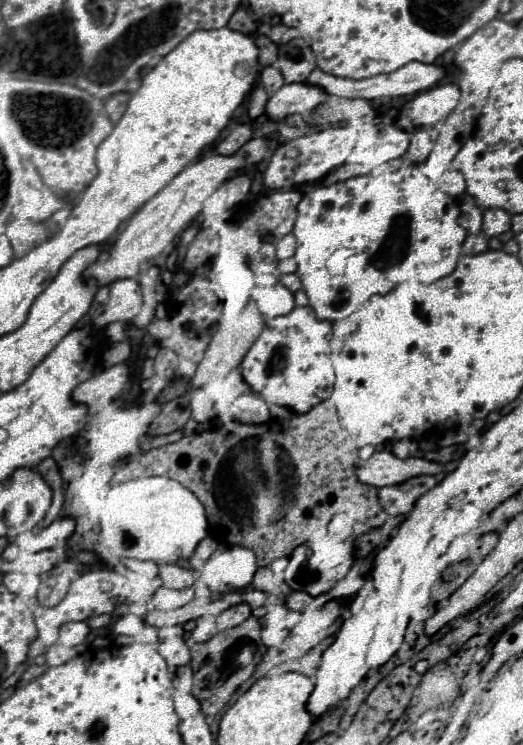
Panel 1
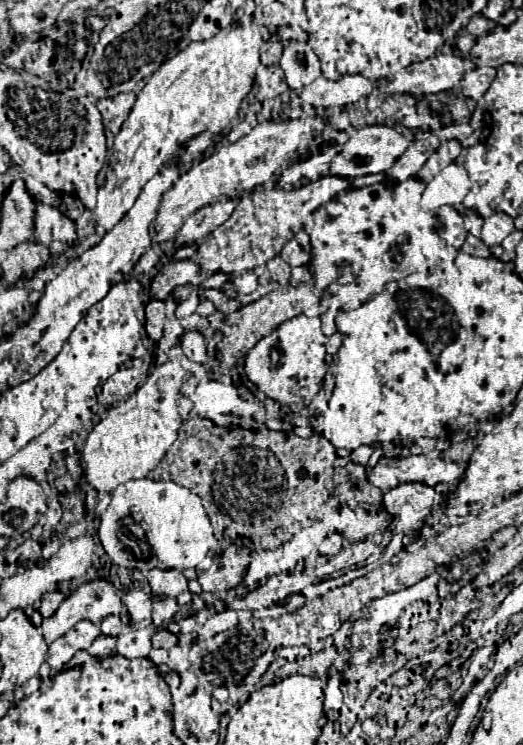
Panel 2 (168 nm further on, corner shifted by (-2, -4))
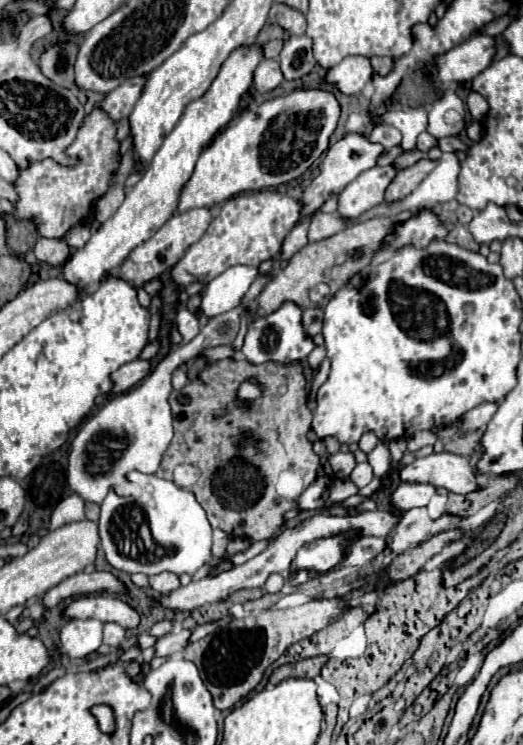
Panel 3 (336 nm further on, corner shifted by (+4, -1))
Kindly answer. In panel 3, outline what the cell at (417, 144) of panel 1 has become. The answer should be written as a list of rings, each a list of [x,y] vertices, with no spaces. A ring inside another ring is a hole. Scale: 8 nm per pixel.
[[[373,167],[365,173],[361,173],[357,179],[353,179],[337,199],[337,213],[341,219],[357,221],[363,213],[367,213],[371,207],[383,203],[383,195],[391,179],[395,177],[395,167]]]

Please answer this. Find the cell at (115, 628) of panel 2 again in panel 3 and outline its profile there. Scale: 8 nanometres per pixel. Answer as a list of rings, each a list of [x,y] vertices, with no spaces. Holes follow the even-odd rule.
[[[105,623],[103,627],[103,643],[109,647],[119,647],[125,639],[125,629],[117,623]]]

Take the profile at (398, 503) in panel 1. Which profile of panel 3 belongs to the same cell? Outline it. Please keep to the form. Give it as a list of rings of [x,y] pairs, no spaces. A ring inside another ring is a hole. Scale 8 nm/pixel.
[[[401,483],[393,493],[391,501],[397,509],[407,511],[413,507],[427,507],[429,499],[435,495],[437,487],[423,485],[423,483]]]

